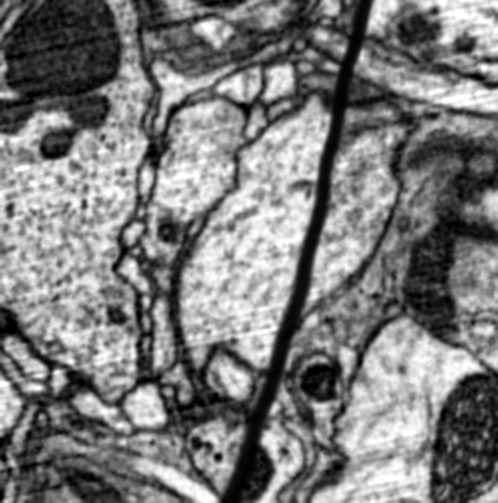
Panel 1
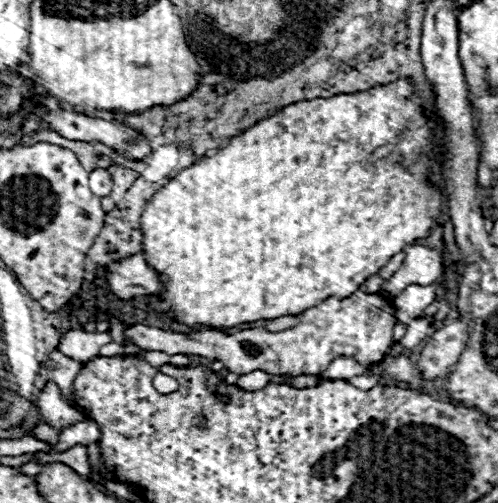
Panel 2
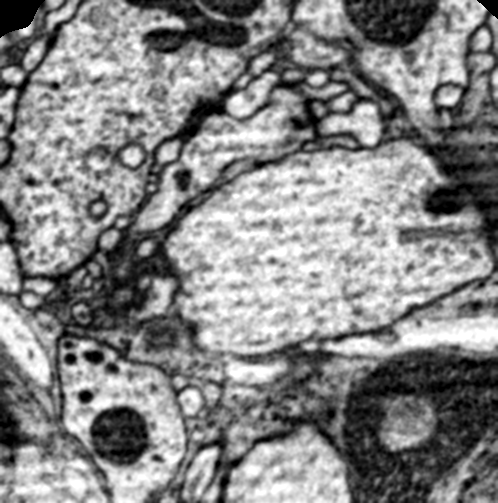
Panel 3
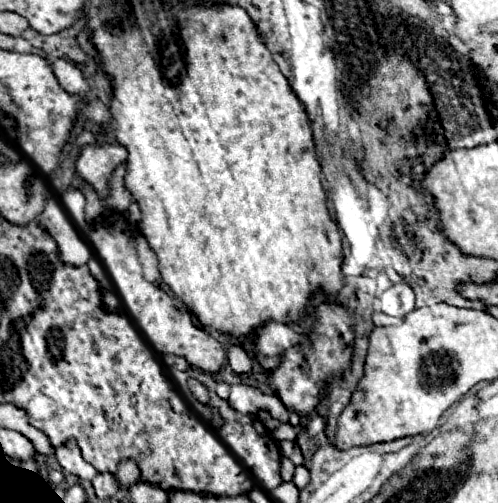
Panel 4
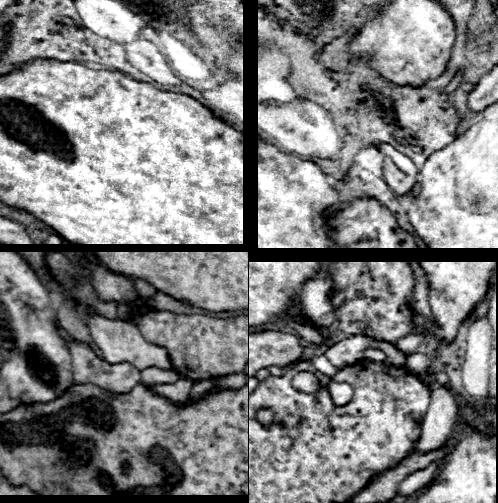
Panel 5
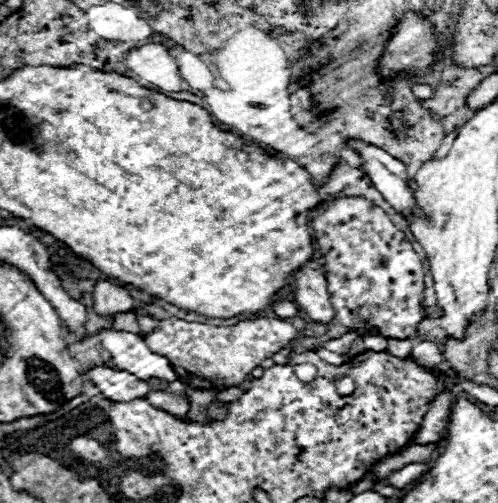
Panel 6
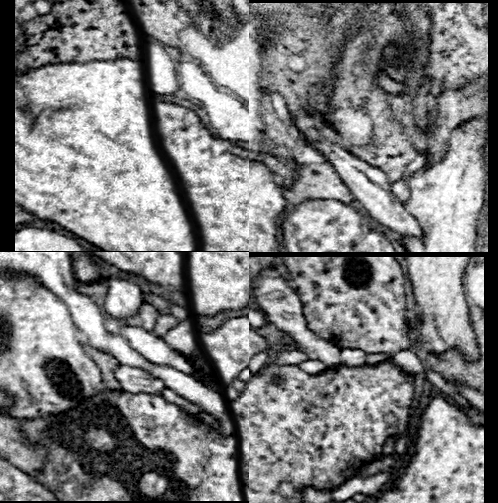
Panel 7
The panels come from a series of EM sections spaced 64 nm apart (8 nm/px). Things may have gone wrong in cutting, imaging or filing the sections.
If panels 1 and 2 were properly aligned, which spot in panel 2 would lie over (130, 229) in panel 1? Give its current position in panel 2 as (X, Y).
(252, 385)

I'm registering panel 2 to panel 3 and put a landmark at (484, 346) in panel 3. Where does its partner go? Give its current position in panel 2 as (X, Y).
(357, 23)

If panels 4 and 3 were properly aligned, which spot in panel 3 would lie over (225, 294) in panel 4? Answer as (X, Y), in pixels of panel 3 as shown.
(216, 235)

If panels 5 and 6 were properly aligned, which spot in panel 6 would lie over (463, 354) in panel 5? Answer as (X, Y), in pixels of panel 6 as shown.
(465, 344)

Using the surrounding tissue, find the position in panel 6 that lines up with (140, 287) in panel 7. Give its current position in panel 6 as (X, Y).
(125, 294)

